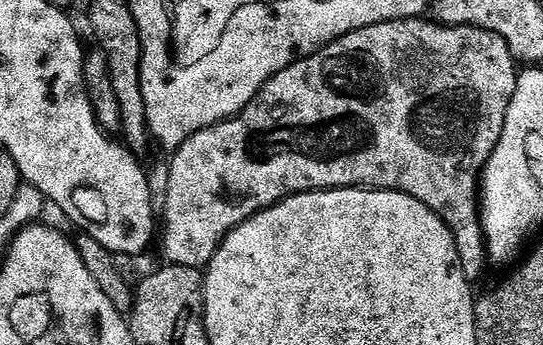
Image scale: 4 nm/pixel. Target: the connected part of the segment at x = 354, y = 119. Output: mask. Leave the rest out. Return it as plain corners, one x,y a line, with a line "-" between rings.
419,16
403,17
398,21
381,21
371,27
363,27
359,31
351,31
347,35
337,37
330,45
325,45
308,57
294,61
286,69
275,74
257,92
253,102
242,113
207,127
184,141
172,154
173,159
168,162
170,187
167,190
167,209
163,218
165,230
162,233
160,230
159,233
161,249
165,252
164,260
170,265
204,270
232,229
239,227
262,209
269,209
287,197
294,197
297,193
312,193
323,189
389,189
393,193
406,193
419,199
419,203
431,207
431,211
435,211
444,219
457,241
459,263
463,267
466,279
471,283
477,283
485,273
485,265
490,264
489,252
485,246
485,228
481,225
479,186
485,164
491,159
503,135
507,107
511,107
511,99
515,95
519,65
513,52
498,33
474,25
443,25
433,19
425,20
424,16

